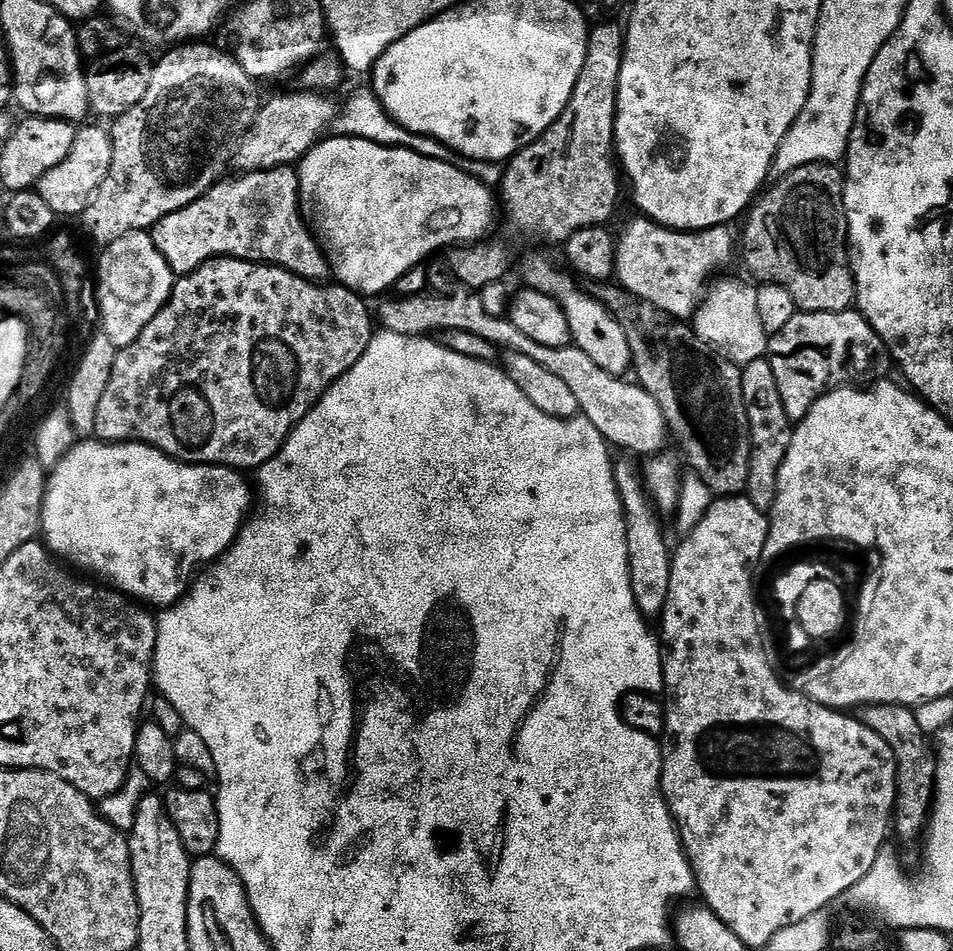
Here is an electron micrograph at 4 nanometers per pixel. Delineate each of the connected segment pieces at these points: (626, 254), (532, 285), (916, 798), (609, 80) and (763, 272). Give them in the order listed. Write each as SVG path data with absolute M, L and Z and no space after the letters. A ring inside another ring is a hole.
M639 219L630 221L618 232L615 279L619 287L649 309L665 312L668 315L665 317L680 322L691 321L710 287L710 281L720 274L715 272L732 264L729 229L721 226L701 232L676 232L653 220Z
M540 252L526 257L520 264L520 272L528 283L525 285L531 291L546 294L560 304L560 309L564 312L568 323L571 343L582 349L597 366L602 366L602 370L623 377L624 371L632 368L632 351L624 325L591 298L585 298L580 304L580 288L576 285L577 277L571 271L561 268L550 257L543 256Z
M870 704L859 709L858 718L881 736L896 759L895 835L919 841L928 827L936 794L936 752L930 747L930 736L918 726L915 711L903 704Z
M597 23L589 31L586 62L582 62L582 74L578 74L578 82L574 86L574 94L570 94L566 110L562 110L560 117L530 147L523 148L507 161L505 168L508 169L500 180L498 200L502 205L505 222L524 236L533 236L536 240L549 240L550 243L560 246L578 230L607 225L609 223L607 220L616 210L621 180L617 165L614 163L616 99L620 67L624 61L626 32L621 25L619 28L612 23Z
M811 164L779 177L775 183L751 205L743 221L744 264L752 271L751 279L790 290L801 312L849 311L856 298L856 279L852 277L848 219L844 213L844 176L823 164Z

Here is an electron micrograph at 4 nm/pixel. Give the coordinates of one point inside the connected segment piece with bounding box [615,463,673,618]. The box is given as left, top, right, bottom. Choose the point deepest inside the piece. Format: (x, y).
(649, 563)

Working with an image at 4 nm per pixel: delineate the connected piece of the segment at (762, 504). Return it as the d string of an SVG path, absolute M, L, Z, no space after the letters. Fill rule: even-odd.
M768 359L755 360L743 365L740 377L742 378L742 394L746 402L749 417L756 423L752 426L752 457L750 458L750 474L748 475L748 500L758 506L758 510L767 513L776 500L778 474L782 470L782 462L786 458L786 450L792 445L793 425L759 424L760 419L772 420L783 413L782 394L778 394L778 381L774 378L774 370Z

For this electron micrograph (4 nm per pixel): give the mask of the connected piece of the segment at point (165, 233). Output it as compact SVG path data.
M295 167L271 168L265 172L236 174L233 180L224 178L205 196L190 206L162 218L150 230L154 246L166 258L176 274L187 274L201 268L208 260L222 256L233 256L235 260L252 260L256 264L273 264L285 268L304 280L324 282L329 279L328 259L306 223L300 207L300 173Z

